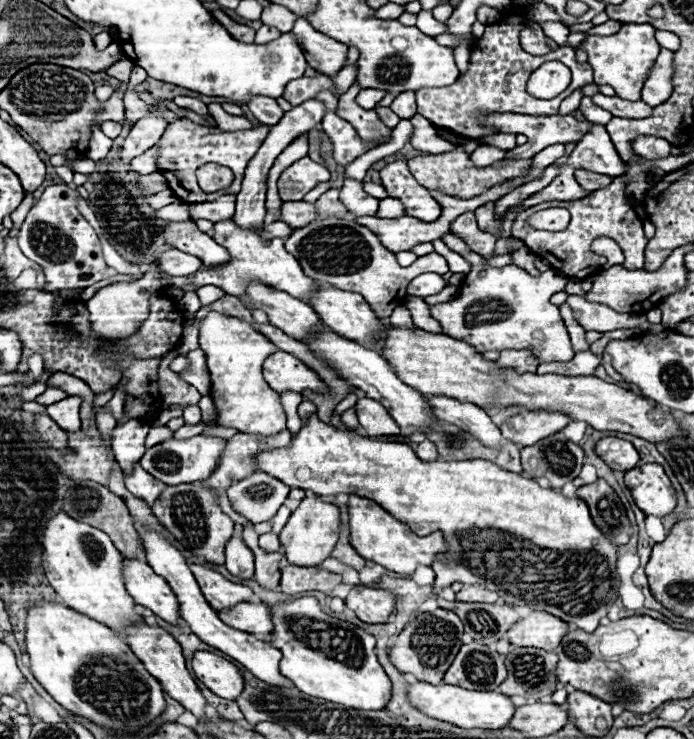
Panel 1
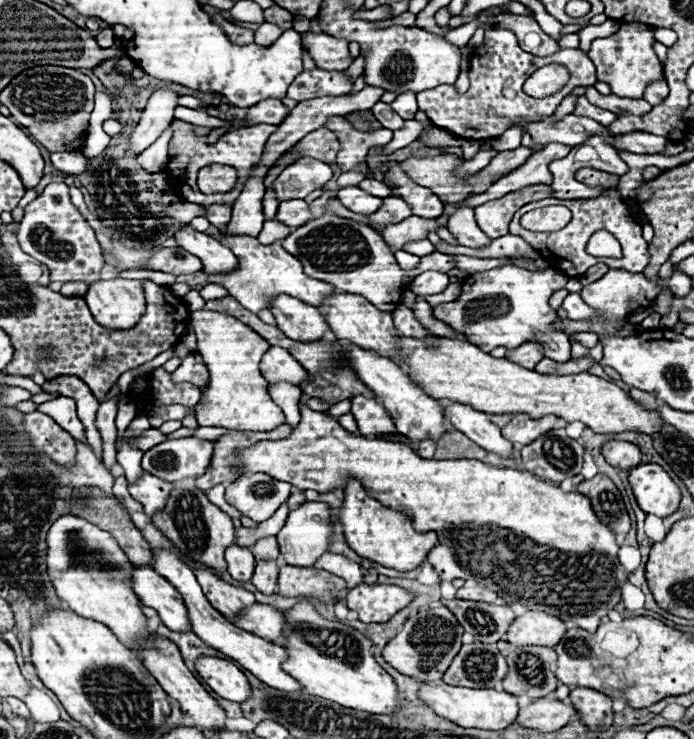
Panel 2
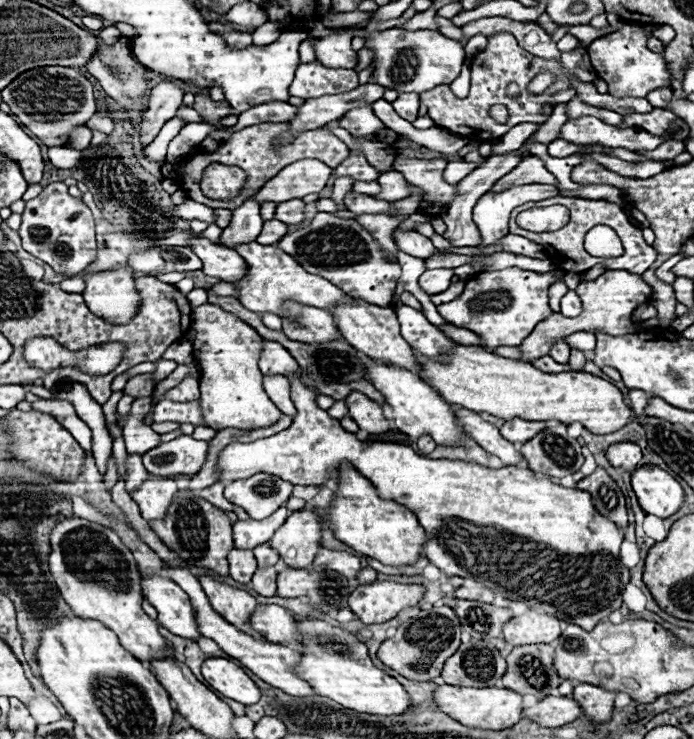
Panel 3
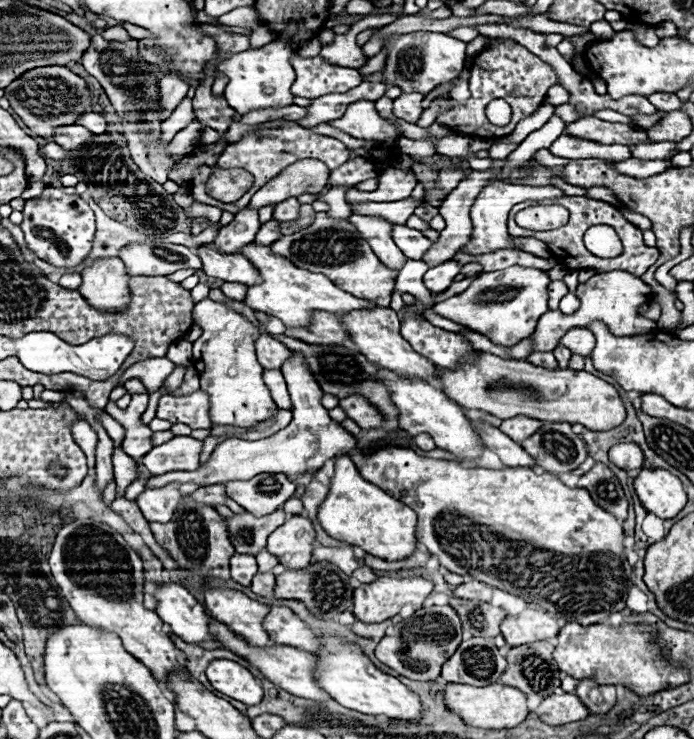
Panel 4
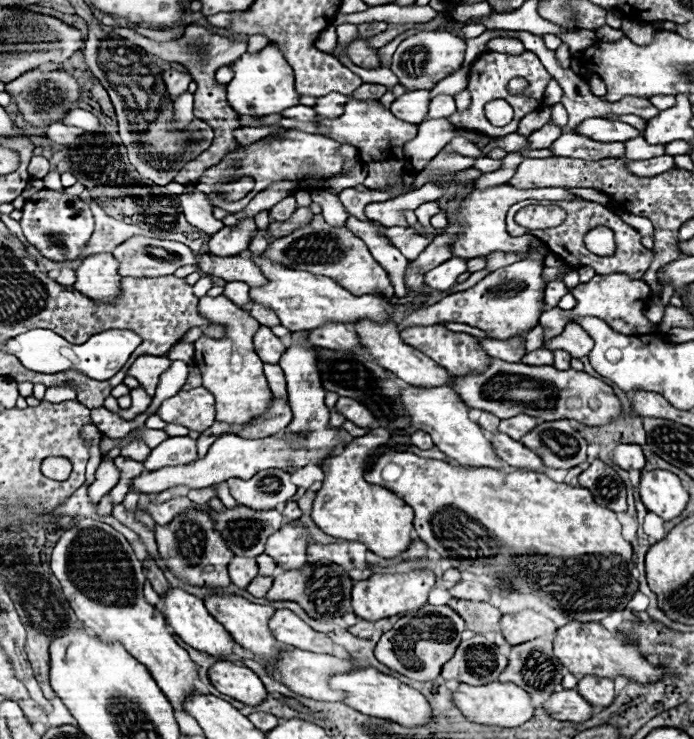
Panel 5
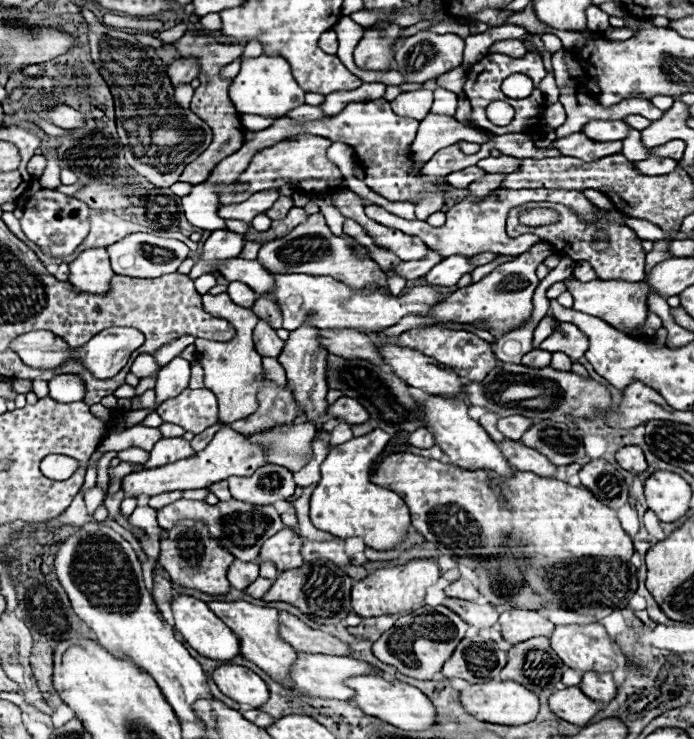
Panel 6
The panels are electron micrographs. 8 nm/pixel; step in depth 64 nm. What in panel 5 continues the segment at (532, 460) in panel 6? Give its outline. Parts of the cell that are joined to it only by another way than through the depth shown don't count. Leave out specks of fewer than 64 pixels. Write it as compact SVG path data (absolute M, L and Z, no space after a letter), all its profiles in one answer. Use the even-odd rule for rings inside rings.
M494 434L490 438L496 454L510 464L512 468L522 468L522 470L538 470L538 472L546 472L548 466L544 466L542 458L538 458L538 454L534 454L530 448L522 446L522 442L514 442L510 436L506 434Z

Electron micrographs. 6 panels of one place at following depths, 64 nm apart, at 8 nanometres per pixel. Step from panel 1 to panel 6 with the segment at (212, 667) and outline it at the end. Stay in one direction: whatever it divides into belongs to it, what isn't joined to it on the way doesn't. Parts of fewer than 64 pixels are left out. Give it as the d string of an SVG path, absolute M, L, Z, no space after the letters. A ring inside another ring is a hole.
M218 666L212 674L212 680L216 682L222 694L236 700L238 704L258 708L270 698L266 682L244 666Z

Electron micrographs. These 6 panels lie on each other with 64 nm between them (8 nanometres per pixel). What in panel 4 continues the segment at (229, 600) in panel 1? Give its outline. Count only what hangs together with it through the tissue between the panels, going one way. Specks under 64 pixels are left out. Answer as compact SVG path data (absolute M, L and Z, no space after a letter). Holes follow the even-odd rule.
M206 590L204 604L214 618L226 624L232 632L240 634L248 644L256 648L270 646L270 636L266 634L262 622L270 612L270 606L250 600L246 594L236 590Z

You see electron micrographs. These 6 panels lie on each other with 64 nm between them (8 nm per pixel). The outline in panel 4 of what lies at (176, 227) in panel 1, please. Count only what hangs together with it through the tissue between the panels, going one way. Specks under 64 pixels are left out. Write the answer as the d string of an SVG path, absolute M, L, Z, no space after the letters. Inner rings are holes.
M200 246L198 256L202 260L202 270L208 276L220 278L224 282L242 282L246 286L254 286L262 282L254 264L242 254L222 254L214 248Z

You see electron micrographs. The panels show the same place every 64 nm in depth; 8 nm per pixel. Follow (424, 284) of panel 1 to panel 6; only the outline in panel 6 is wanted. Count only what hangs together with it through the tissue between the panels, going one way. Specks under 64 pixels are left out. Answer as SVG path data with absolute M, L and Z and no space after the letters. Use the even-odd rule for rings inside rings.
M454 254L444 258L442 262L438 262L424 278L432 284L432 286L456 286L458 280L464 274L470 274L476 266L472 264L470 256L462 256L462 254Z

